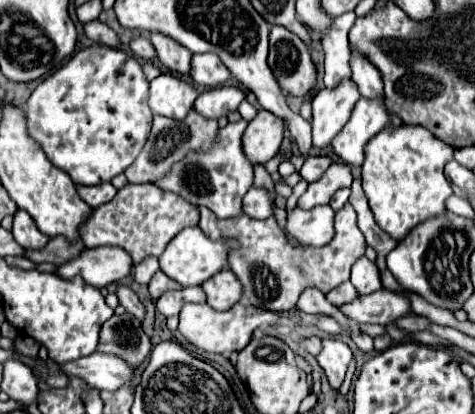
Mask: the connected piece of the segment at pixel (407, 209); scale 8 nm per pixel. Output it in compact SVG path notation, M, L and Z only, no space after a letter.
M390 125L368 141L364 153L364 193L378 227L390 237L400 241L418 223L446 211L444 203L452 195L452 187L444 177L444 165L454 158L454 149L436 139L430 131L420 125Z

